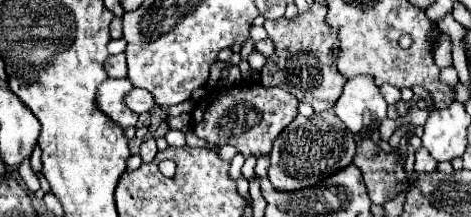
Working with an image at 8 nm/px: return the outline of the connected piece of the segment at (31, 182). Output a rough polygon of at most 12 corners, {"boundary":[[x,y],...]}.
{"boundary":[[30,158],[20,164],[18,171],[30,192],[40,189]]}

